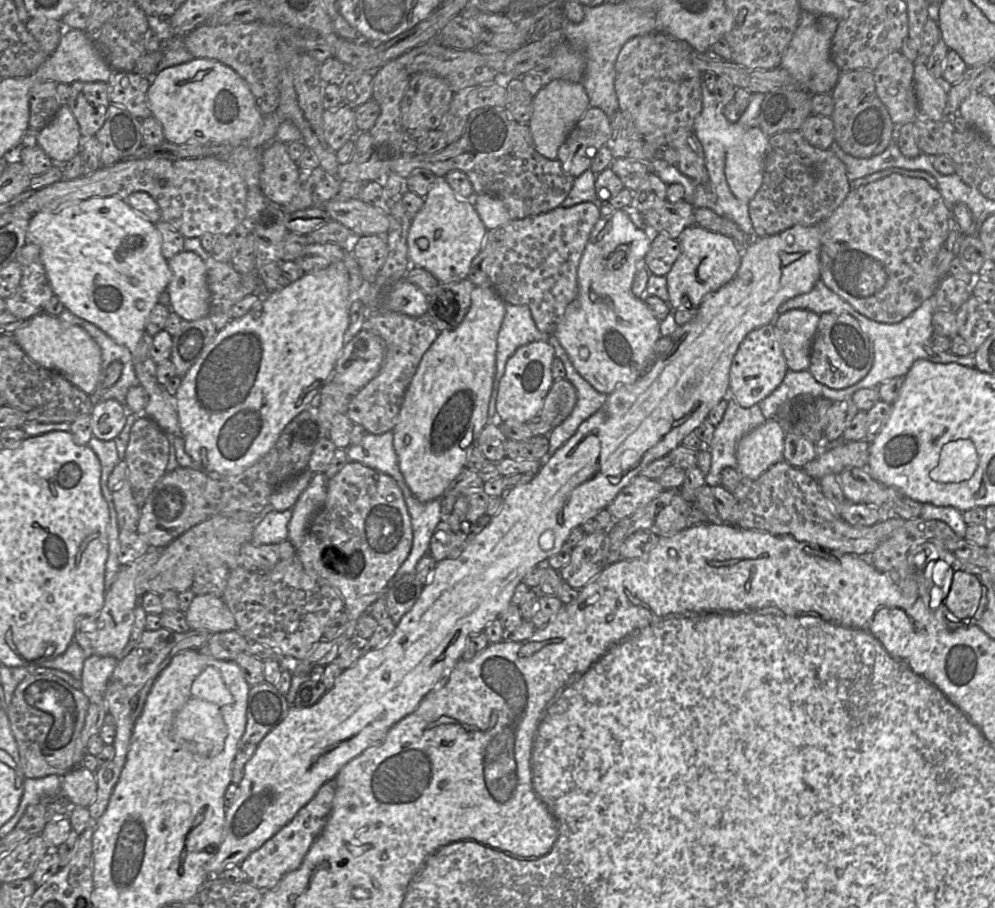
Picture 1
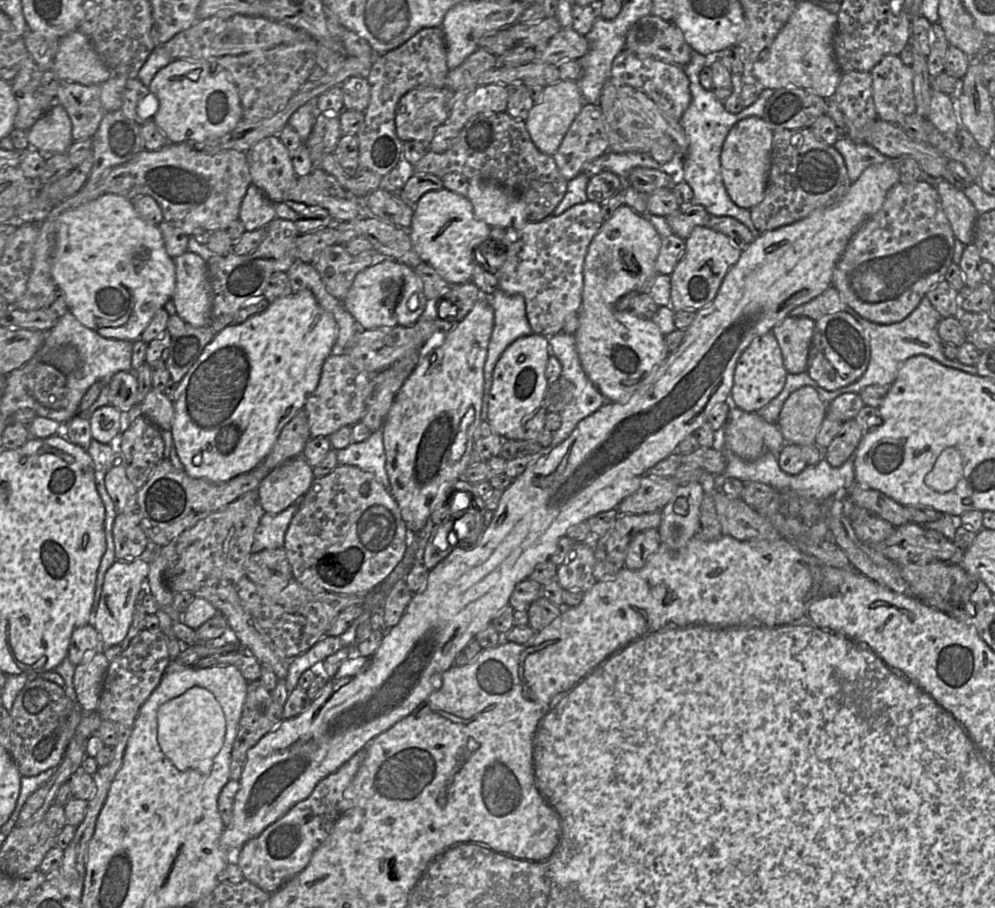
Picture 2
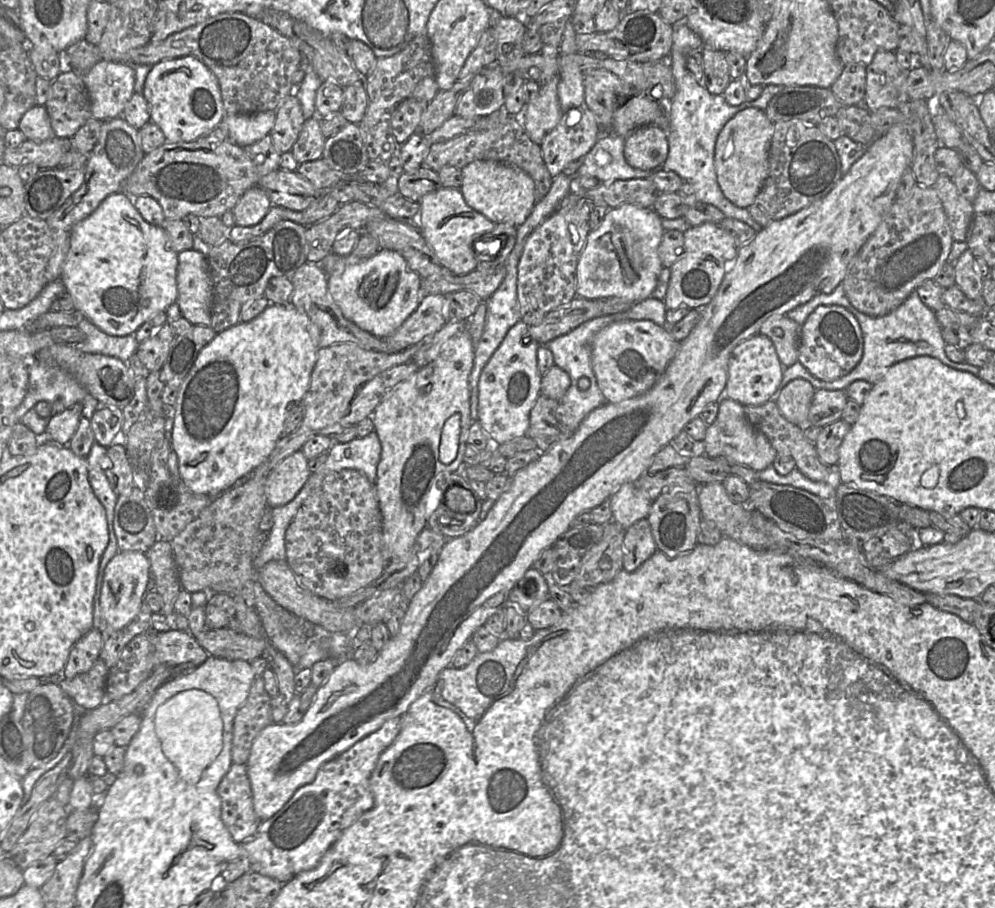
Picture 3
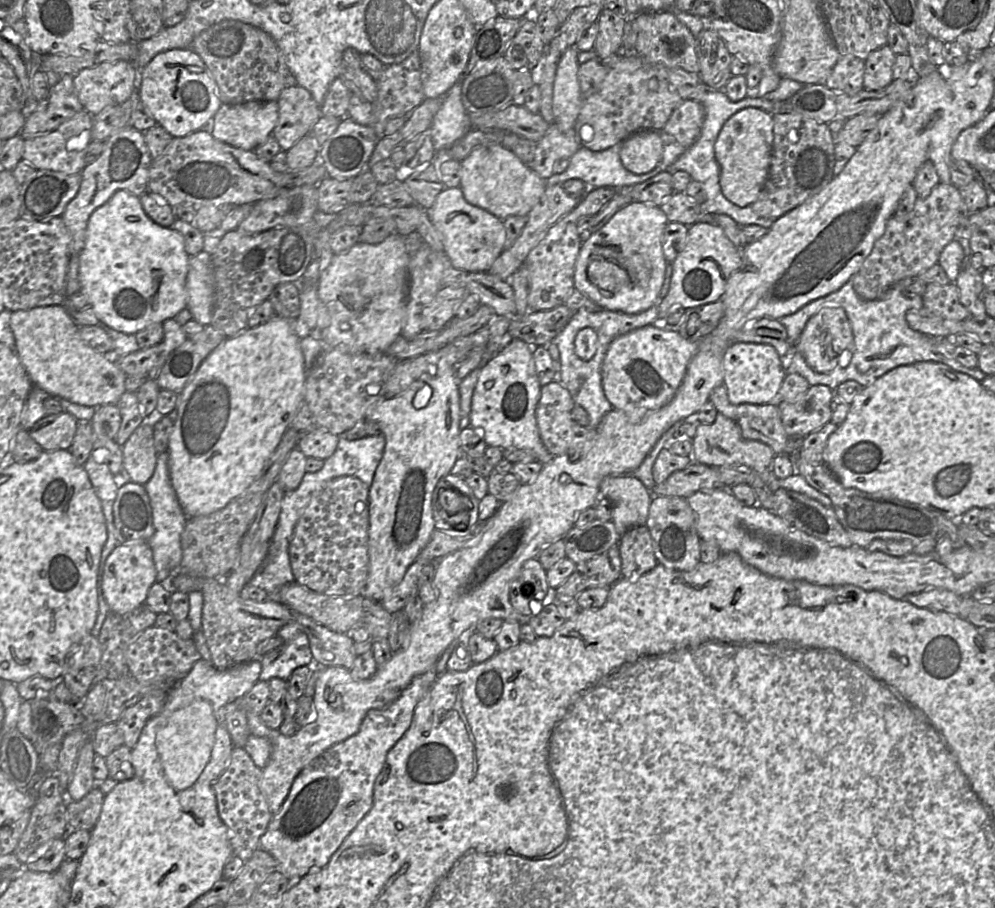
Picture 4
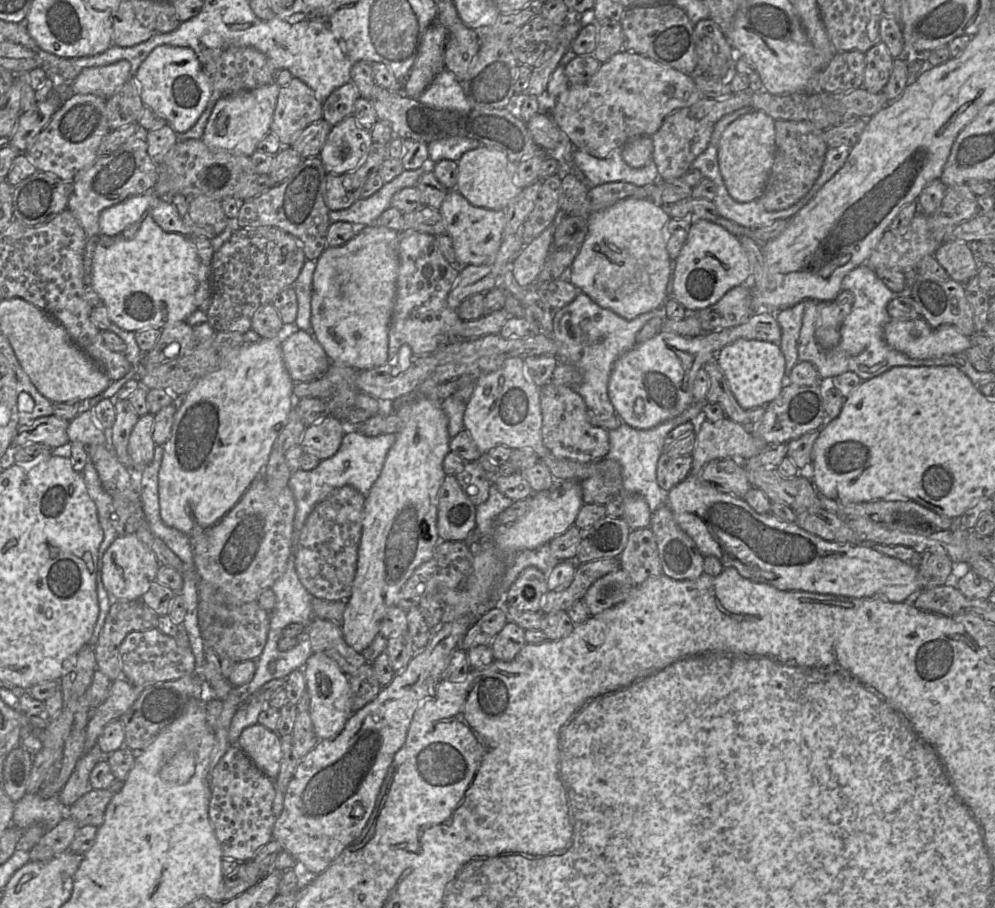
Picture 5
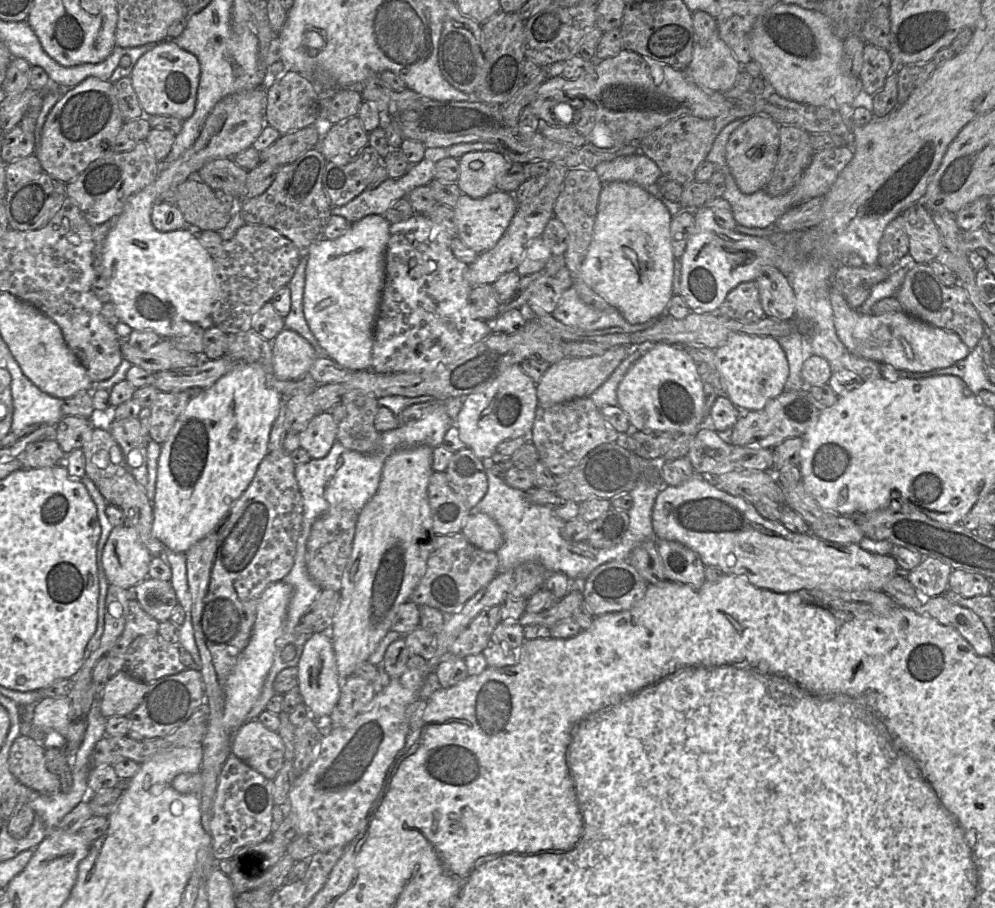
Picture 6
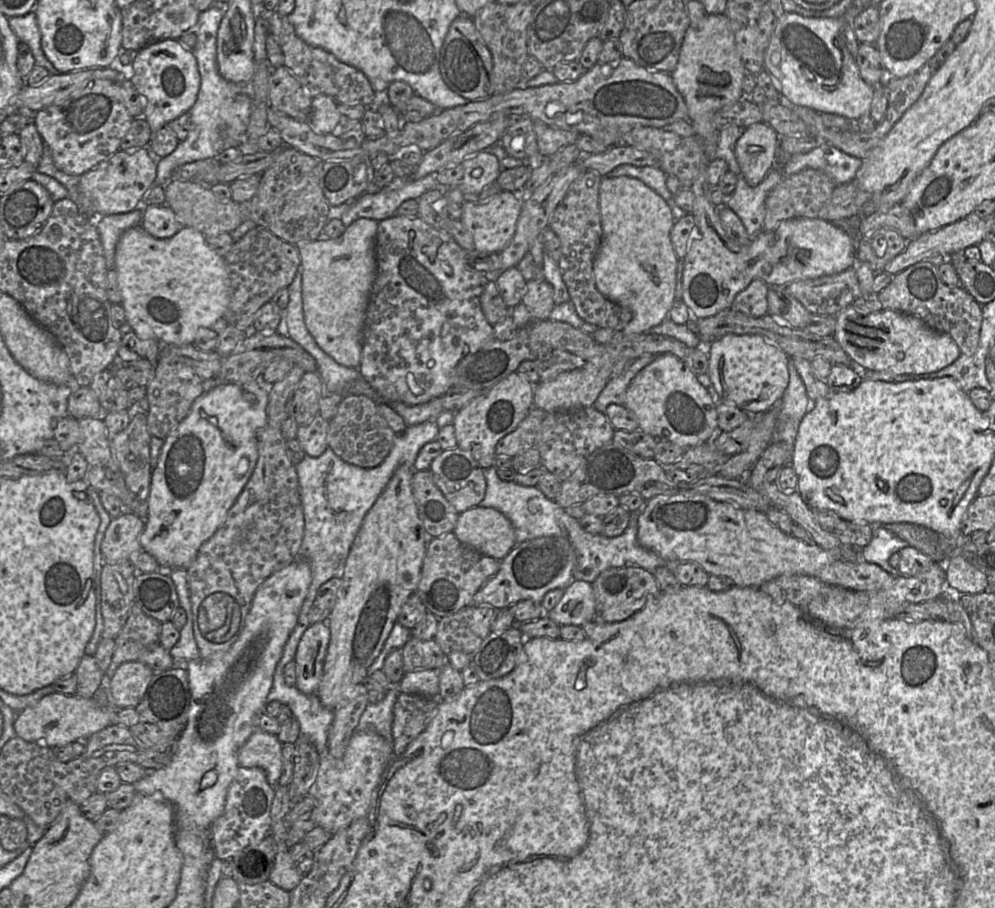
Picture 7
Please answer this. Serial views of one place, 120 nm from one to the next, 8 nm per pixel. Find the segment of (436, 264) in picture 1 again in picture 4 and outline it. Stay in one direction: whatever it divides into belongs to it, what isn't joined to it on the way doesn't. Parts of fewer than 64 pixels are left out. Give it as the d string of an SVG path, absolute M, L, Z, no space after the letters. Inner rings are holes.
M445 187L427 212L432 224L441 234L444 253L454 268L467 272L488 272L494 261L504 251L503 220L468 203L459 187Z

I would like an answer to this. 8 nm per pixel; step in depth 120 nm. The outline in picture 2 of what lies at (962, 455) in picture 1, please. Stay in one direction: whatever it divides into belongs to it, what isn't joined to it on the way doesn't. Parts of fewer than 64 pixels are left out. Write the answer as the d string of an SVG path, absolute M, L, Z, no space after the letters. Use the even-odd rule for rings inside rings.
M955 447L945 448L938 456L924 481L930 488L946 492L952 490L963 475L963 459Z

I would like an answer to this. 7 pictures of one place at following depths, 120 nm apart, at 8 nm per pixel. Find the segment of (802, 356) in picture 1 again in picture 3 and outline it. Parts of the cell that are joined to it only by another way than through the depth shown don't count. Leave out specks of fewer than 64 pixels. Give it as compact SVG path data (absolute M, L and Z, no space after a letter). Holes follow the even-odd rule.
M787 315L771 316L760 327L759 333L773 342L784 370L798 361L800 327Z

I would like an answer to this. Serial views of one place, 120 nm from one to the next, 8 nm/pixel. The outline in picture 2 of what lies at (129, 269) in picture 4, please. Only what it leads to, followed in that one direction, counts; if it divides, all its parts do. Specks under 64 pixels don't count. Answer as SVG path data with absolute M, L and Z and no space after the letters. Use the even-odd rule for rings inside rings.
M112 193L60 214L51 273L58 289L66 295L69 311L83 325L102 337L132 342L140 338L155 313L172 299L176 288L175 262L166 251L158 226L145 220L131 200Z

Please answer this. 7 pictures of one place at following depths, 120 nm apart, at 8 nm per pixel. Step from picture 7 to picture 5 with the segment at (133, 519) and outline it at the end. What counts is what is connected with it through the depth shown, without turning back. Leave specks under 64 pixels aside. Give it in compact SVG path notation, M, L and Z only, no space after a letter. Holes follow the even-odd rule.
M135 534L118 536L103 555L102 580L110 597L114 600L141 600L156 580L159 562L156 555Z

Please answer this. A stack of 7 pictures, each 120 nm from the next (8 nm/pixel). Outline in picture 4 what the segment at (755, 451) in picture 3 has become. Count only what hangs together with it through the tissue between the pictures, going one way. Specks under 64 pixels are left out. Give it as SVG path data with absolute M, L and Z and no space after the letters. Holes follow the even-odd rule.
M718 412L711 424L699 423L693 437L692 458L694 462L710 467L746 465L758 472L772 469L775 453L772 448L758 440L744 438L740 426L732 419Z

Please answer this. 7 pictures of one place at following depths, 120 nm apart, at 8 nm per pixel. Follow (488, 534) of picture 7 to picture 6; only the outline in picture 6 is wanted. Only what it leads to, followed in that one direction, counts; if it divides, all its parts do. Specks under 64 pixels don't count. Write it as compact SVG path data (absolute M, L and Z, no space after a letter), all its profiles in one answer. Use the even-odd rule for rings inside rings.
M471 510L461 533L471 544L486 552L496 552L504 541L501 528L489 515Z

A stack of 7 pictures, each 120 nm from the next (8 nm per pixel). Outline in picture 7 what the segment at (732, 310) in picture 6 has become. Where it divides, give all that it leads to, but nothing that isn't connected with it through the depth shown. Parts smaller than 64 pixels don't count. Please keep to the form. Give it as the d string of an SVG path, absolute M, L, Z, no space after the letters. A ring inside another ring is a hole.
M753 280L735 296L731 309L751 317L766 315L768 313L768 289L769 285L763 280Z

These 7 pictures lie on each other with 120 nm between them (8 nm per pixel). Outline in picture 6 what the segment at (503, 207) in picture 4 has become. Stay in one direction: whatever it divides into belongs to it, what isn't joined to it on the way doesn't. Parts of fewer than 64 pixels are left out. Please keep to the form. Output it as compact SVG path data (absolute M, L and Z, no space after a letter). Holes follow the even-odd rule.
M502 152L466 153L459 159L460 175L457 185L463 194L472 199L483 198L495 190L498 178L511 165Z

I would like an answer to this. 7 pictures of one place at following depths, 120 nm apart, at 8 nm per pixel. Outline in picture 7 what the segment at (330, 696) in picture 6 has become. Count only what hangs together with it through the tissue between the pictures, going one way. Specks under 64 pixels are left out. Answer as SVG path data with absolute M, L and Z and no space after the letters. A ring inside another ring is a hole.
M326 622L311 624L303 633L294 659L296 687L302 693L317 694L329 642L330 629Z

